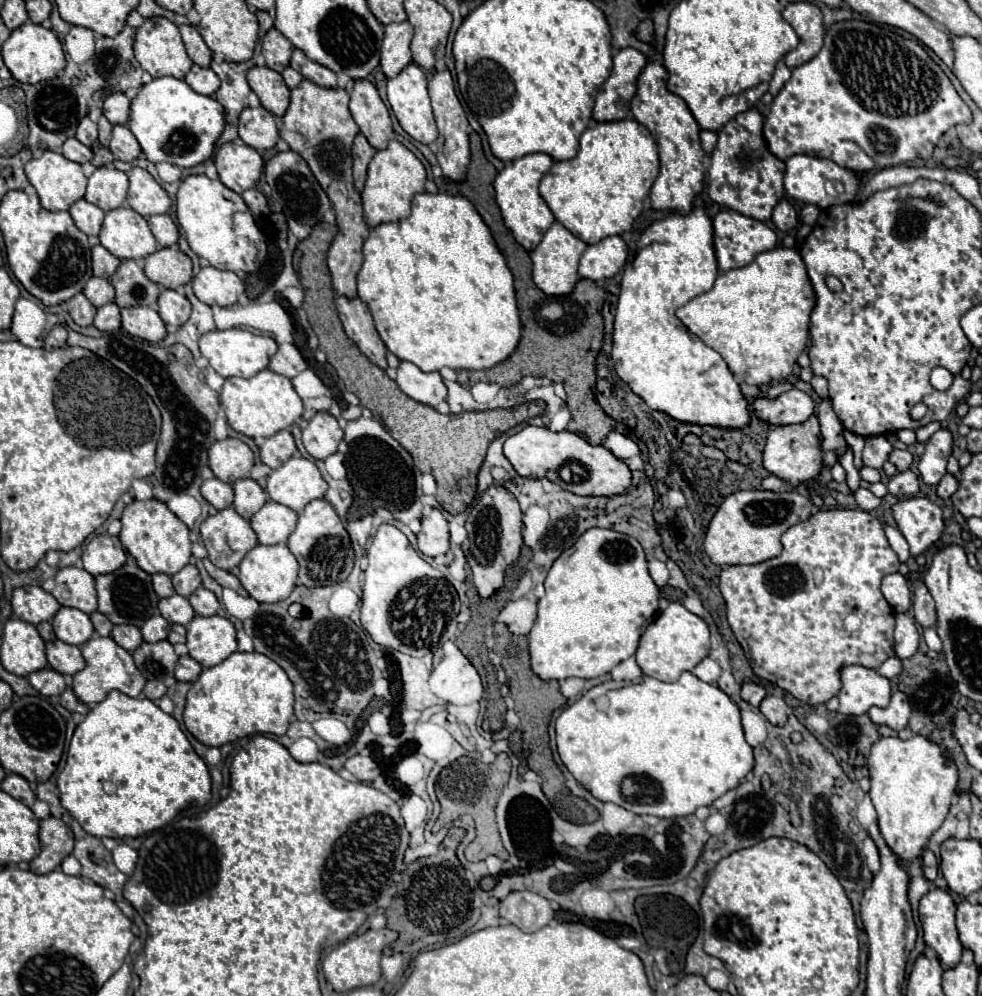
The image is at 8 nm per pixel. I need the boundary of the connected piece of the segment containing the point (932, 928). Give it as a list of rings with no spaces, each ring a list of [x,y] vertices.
[[[931,889],[921,897],[919,903],[923,939],[935,949],[939,961],[947,967],[955,967],[963,951],[955,927],[955,911],[957,909],[949,891],[943,889]]]

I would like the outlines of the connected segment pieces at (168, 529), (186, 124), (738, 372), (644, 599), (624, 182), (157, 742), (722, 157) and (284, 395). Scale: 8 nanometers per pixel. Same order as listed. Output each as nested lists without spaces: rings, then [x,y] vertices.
[[[157,499],[147,501],[133,501],[123,509],[121,515],[123,529],[119,533],[121,545],[127,555],[149,575],[155,573],[167,573],[173,575],[181,571],[187,563],[191,563],[191,539],[189,529],[183,521],[179,521],[165,503]]]
[[[159,77],[159,79],[153,79],[151,83],[143,85],[139,89],[137,97],[131,101],[131,113],[129,113],[127,127],[137,137],[145,157],[151,163],[167,161],[167,163],[173,163],[177,167],[195,167],[195,165],[199,165],[211,157],[215,141],[219,139],[219,135],[225,127],[225,109],[215,99],[195,93],[183,79]]]
[[[775,247],[771,251],[759,253],[745,267],[719,273],[713,289],[679,307],[677,317],[693,335],[697,335],[705,345],[715,349],[725,359],[735,379],[745,381],[747,385],[769,385],[787,379],[797,363],[797,357],[807,347],[809,315],[813,305],[815,293],[799,251]]]
[[[593,527],[577,543],[565,550],[553,563],[545,579],[545,597],[537,603],[537,619],[529,633],[531,669],[541,679],[563,681],[569,677],[593,679],[609,673],[617,663],[635,655],[639,637],[657,613],[659,589],[649,577],[645,553],[637,539]]]
[[[635,119],[595,123],[593,127],[587,127],[585,133],[581,135],[579,153],[573,159],[553,163],[551,171],[539,183],[539,193],[563,227],[567,227],[587,245],[593,245],[609,235],[621,235],[631,229],[633,221],[641,213],[643,197],[649,195],[649,189],[657,173],[659,173],[657,143],[641,123],[637,123]]]
[[[111,691],[105,701],[93,705],[87,717],[77,725],[65,769],[57,777],[57,795],[61,805],[89,835],[113,839],[139,837],[165,827],[189,805],[205,805],[211,799],[211,775],[171,715],[163,713],[145,697],[133,699],[121,691]]]
[[[755,109],[739,113],[729,123],[725,123],[725,127],[717,133],[719,141],[711,155],[711,165],[707,171],[707,191],[709,197],[723,207],[735,209],[741,215],[747,215],[757,221],[769,221],[775,205],[785,197],[785,163],[767,151],[767,143],[763,139],[761,129],[763,117]]]
[[[263,369],[261,373],[257,373],[255,377],[249,377],[249,379],[241,379],[241,377],[225,379],[219,399],[221,399],[221,407],[225,409],[229,427],[251,439],[271,437],[277,431],[288,429],[292,425],[305,427],[302,419],[303,402],[301,397],[295,393],[295,389],[287,377],[273,373],[269,369]]]

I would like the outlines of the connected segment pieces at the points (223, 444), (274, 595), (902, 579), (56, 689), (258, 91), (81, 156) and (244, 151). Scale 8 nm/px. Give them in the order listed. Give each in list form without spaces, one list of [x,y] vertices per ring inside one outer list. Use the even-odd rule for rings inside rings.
[[[223,439],[209,449],[209,467],[217,479],[233,485],[249,477],[253,467],[253,451],[239,439]]]
[[[285,543],[279,545],[257,545],[251,549],[243,561],[239,563],[239,581],[243,589],[259,603],[277,603],[291,595],[293,587],[297,585],[297,559],[289,551]]]
[[[891,573],[885,575],[885,579],[881,581],[881,593],[887,599],[887,603],[895,609],[895,611],[907,611],[911,605],[911,589],[909,589],[909,581],[905,575],[901,573]]]
[[[41,669],[29,675],[29,683],[33,689],[37,689],[41,695],[51,697],[51,695],[61,695],[65,691],[65,679],[61,673],[53,669]]]
[[[251,67],[247,71],[247,81],[261,105],[275,117],[283,117],[289,107],[289,89],[283,83],[281,73],[269,67]]]
[[[67,139],[61,147],[61,155],[67,157],[69,161],[75,161],[75,163],[85,163],[85,161],[93,159],[91,149],[85,147],[83,143],[79,143],[77,139]]]
[[[233,141],[219,147],[219,151],[215,153],[215,167],[223,185],[233,189],[235,193],[243,193],[259,181],[263,159],[253,147]]]

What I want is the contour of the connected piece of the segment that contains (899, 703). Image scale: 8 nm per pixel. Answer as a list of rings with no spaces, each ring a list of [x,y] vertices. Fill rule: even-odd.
[[[893,693],[891,703],[885,709],[877,709],[877,707],[869,709],[869,717],[873,723],[887,725],[895,731],[899,731],[907,725],[909,713],[911,713],[911,707],[909,707],[909,699],[905,693]]]

